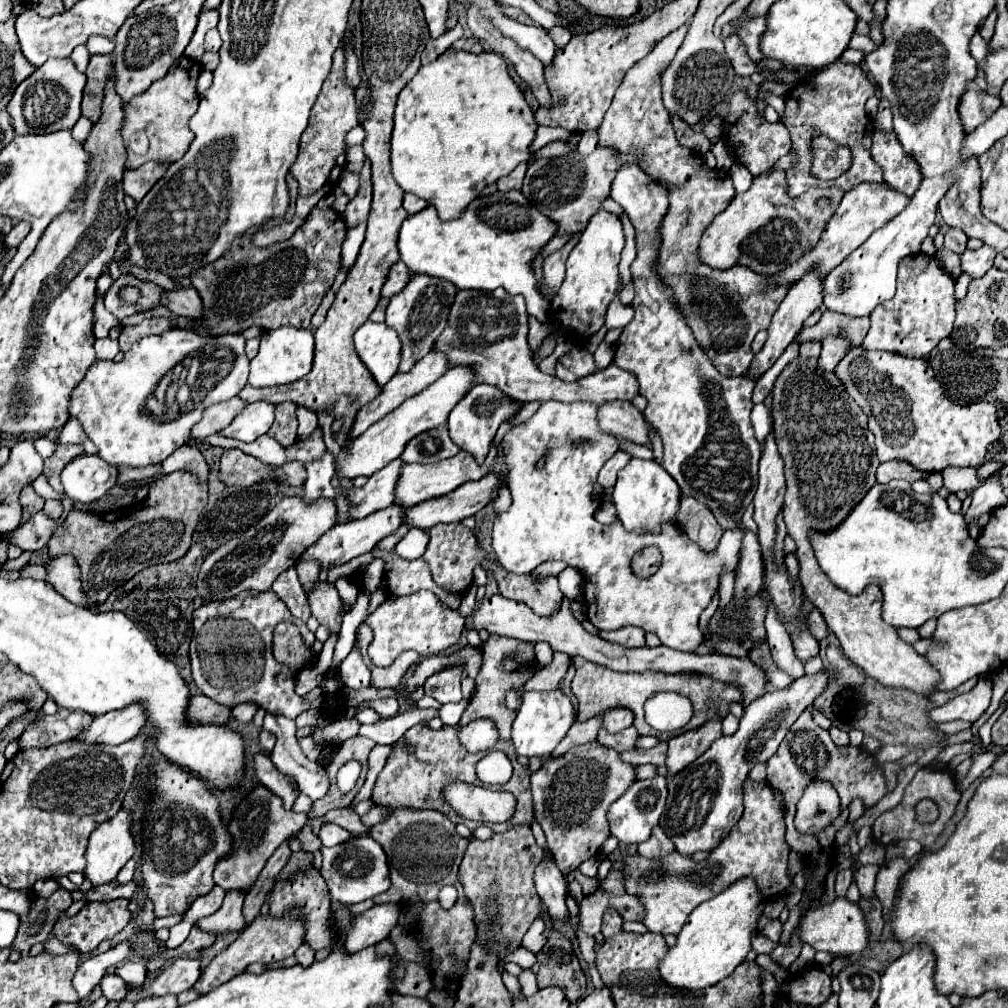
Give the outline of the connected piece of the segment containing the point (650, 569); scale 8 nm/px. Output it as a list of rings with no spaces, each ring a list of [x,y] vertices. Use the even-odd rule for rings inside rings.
[[[650,546],[650,548],[642,548],[634,560],[632,560],[632,570],[638,574],[638,576],[650,576],[658,570],[658,564],[662,562],[662,556],[658,552],[658,548]]]

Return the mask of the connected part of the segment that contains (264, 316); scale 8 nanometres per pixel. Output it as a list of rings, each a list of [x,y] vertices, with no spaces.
[[[314,208],[306,222],[302,224],[300,232],[296,232],[290,240],[282,244],[272,244],[266,248],[258,248],[252,244],[252,234],[246,234],[226,256],[220,260],[208,264],[206,268],[200,268],[192,276],[194,288],[200,292],[204,302],[204,316],[208,330],[198,330],[204,336],[220,336],[220,334],[236,334],[252,324],[260,326],[262,330],[274,330],[280,326],[296,326],[296,328],[308,328],[312,314],[318,310],[322,298],[330,290],[334,276],[340,270],[340,248],[346,238],[346,224],[342,224],[342,218],[332,208]]]

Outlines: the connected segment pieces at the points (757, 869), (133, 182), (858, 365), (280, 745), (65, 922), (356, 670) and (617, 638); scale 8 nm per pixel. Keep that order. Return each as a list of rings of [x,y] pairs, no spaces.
[[[746,780],[744,784],[744,814],[738,824],[730,830],[730,836],[722,840],[718,848],[700,864],[692,862],[690,856],[672,852],[664,860],[646,860],[642,856],[626,856],[626,866],[622,868],[626,876],[626,890],[638,894],[646,906],[646,918],[642,920],[650,932],[656,934],[680,934],[688,914],[704,900],[726,890],[732,882],[742,876],[754,876],[760,892],[768,898],[784,894],[792,880],[786,874],[788,848],[784,842],[784,818],[786,807],[783,798],[774,801],[773,788],[767,780],[754,782]]]
[[[146,162],[136,170],[124,172],[124,192],[140,202],[146,192],[166,174],[170,162]]]
[[[824,312],[820,322],[812,328],[802,328],[800,336],[796,338],[798,344],[802,342],[822,342],[826,336],[842,336],[850,342],[850,350],[846,356],[838,362],[834,368],[834,374],[844,384],[850,398],[862,408],[862,412],[868,416],[868,428],[876,436],[876,454],[880,462],[886,460],[906,460],[916,470],[922,472],[940,472],[946,466],[982,466],[986,462],[988,446],[1002,436],[1002,426],[998,424],[996,408],[988,402],[976,402],[968,406],[960,406],[948,400],[944,396],[944,390],[940,382],[934,376],[934,370],[924,358],[908,358],[894,352],[878,352],[878,350],[866,350],[862,346],[862,340],[870,327],[869,316],[850,317],[838,312]]]
[[[268,712],[262,724],[264,730],[272,732],[276,736],[276,744],[270,753],[270,758],[276,768],[282,774],[294,776],[298,782],[298,788],[310,796],[312,800],[322,798],[328,792],[330,780],[324,772],[324,768],[318,762],[306,760],[302,754],[298,742],[296,742],[296,724],[294,720]]]
[[[118,898],[118,900],[112,900],[112,902],[84,902],[82,910],[78,914],[74,914],[74,916],[68,916],[66,912],[60,912],[52,932],[62,942],[72,944],[80,952],[90,952],[102,940],[112,940],[118,932],[122,932],[128,926],[130,918],[132,918],[132,914],[128,910],[128,900],[124,900],[124,898]]]
[[[356,650],[350,652],[348,658],[340,664],[340,676],[342,676],[342,682],[354,690],[360,690],[370,684],[370,670],[362,662],[362,658]]]
[[[620,628],[614,632],[600,632],[600,638],[608,642],[616,642],[624,648],[640,648],[644,646],[644,632],[640,628]]]

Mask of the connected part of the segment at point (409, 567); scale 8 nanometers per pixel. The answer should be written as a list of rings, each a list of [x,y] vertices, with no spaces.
[[[374,550],[376,558],[384,558],[386,568],[384,568],[384,580],[386,580],[386,590],[392,596],[406,596],[410,592],[418,590],[430,590],[438,596],[438,600],[448,606],[448,608],[458,608],[460,606],[460,596],[454,596],[450,592],[444,592],[438,588],[430,576],[428,564],[418,558],[418,560],[402,560],[394,556],[394,552],[378,552]]]

